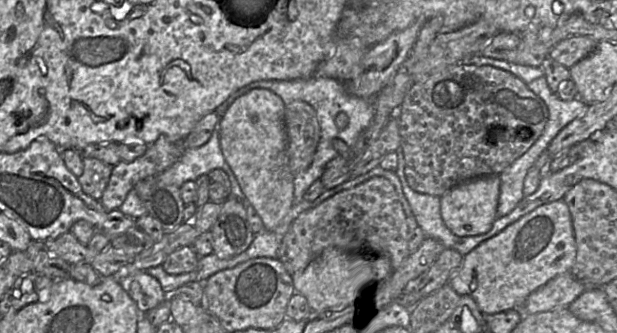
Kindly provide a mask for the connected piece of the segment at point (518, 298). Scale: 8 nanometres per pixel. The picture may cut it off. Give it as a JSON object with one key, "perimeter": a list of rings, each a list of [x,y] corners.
{"perimeter":[[[563,199],[555,200],[535,208],[471,250],[464,256],[461,266],[452,274],[447,284],[459,295],[470,296],[483,314],[521,310],[531,293],[555,276],[571,271],[576,251],[569,208]]]}

